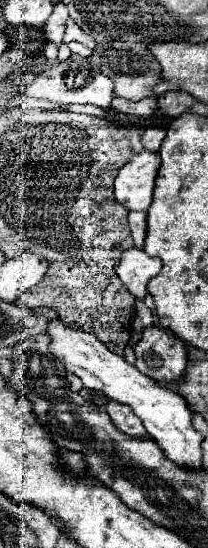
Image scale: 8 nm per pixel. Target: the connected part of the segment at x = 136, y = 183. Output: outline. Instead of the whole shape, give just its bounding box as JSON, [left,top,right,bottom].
[114,150,160,210]

